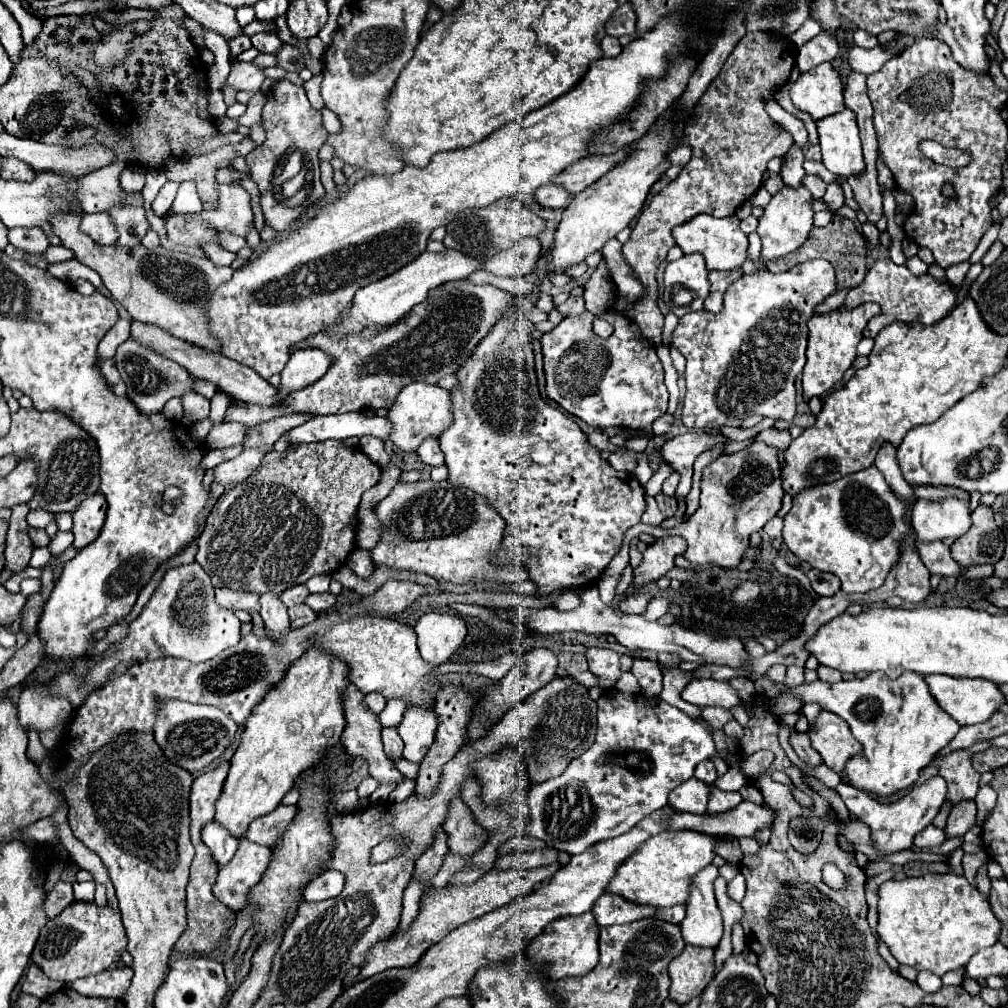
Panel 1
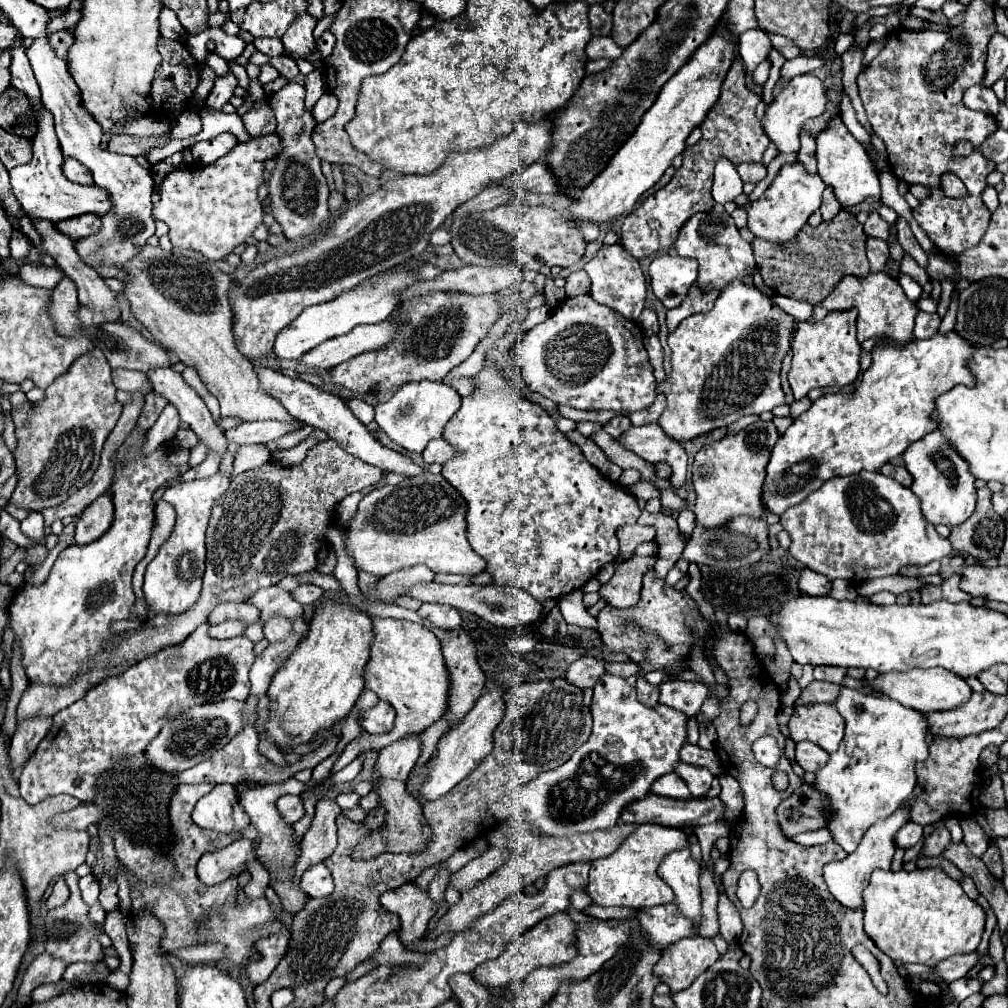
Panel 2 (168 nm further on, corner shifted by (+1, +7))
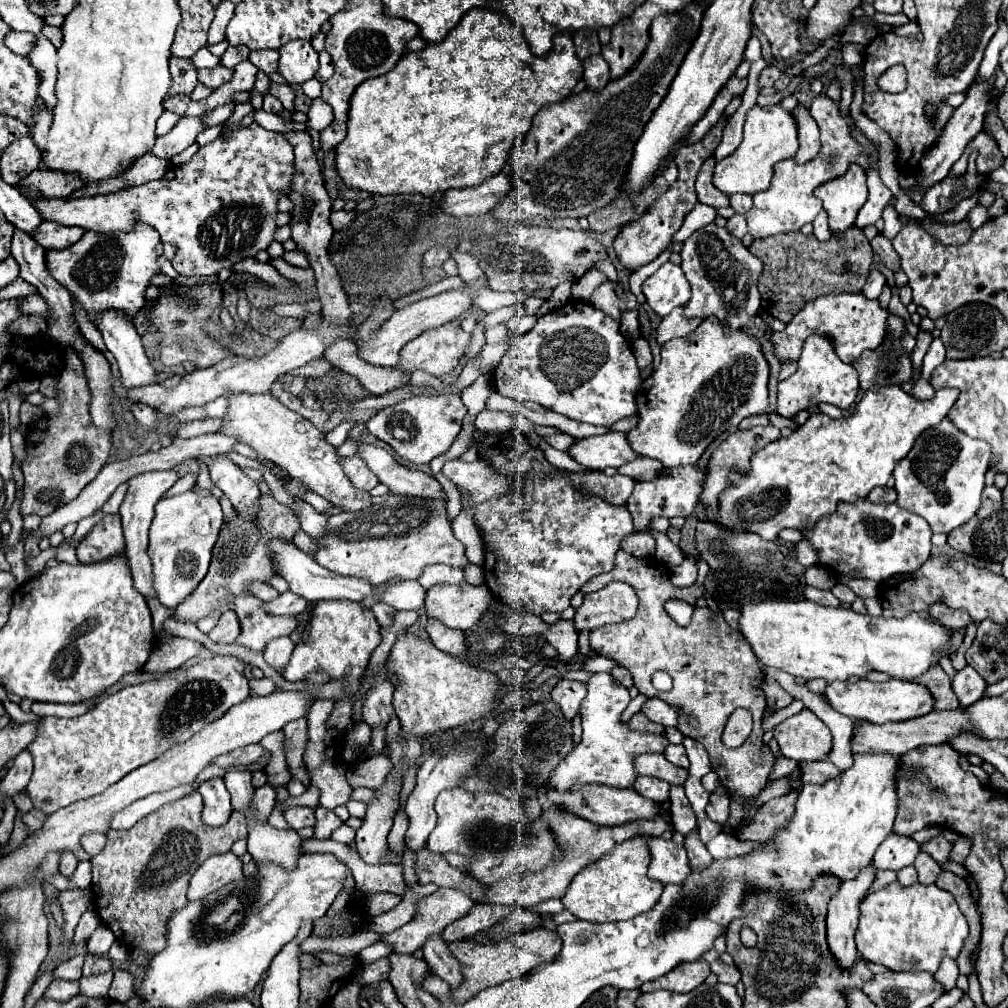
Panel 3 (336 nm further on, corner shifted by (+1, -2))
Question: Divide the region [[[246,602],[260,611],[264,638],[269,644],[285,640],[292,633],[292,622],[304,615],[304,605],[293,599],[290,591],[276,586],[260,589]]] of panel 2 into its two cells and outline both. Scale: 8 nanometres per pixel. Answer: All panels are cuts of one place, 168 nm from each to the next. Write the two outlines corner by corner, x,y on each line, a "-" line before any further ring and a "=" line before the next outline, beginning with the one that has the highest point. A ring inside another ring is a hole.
276,586
260,589
246,602
257,607
260,611
262,626
264,626
266,620
272,619
274,616
285,617
285,619
293,622
304,615
304,605
293,599
290,591
285,591
=
274,616
272,619
266,620
263,626
264,638
269,644
278,643
285,640
286,636
292,633
292,622
285,617

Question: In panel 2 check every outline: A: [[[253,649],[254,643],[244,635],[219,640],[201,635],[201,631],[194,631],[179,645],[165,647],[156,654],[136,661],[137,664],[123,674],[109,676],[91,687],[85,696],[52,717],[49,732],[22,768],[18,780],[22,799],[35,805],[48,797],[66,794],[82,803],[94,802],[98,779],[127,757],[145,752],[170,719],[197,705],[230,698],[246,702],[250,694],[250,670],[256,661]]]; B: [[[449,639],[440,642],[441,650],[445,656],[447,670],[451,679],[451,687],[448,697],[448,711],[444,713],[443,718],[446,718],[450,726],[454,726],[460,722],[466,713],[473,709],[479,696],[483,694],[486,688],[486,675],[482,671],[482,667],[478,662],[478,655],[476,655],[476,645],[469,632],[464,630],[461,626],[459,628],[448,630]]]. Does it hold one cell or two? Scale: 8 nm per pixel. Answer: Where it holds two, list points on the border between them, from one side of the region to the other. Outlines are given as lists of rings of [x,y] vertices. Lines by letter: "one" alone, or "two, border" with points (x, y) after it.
A: one
B: one

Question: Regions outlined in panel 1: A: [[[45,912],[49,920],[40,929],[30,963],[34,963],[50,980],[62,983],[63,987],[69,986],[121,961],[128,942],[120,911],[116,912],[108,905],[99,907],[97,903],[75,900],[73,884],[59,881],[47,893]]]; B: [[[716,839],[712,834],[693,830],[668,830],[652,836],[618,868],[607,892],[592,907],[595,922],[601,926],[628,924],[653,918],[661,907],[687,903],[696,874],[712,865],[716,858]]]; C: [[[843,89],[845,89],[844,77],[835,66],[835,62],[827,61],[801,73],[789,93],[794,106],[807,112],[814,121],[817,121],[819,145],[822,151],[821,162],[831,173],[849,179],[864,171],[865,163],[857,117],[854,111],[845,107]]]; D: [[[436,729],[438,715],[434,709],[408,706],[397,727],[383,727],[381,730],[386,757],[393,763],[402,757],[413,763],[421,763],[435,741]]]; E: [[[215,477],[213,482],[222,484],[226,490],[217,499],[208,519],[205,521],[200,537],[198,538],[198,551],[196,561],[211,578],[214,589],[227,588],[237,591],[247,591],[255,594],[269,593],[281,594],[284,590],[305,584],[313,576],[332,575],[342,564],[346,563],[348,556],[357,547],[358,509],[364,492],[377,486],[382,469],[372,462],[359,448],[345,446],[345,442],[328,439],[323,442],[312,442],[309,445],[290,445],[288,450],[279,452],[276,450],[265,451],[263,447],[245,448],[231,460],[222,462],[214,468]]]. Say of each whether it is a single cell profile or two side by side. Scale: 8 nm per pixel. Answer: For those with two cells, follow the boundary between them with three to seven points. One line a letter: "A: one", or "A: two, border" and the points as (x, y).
A: two, border (75, 901), (72, 901), (49, 919)
B: two, border (607, 891), (621, 894), (627, 900), (633, 901), (636, 904), (656, 905), (659, 907)
C: two, border (845, 107), (831, 114), (817, 121)
D: two, border (397, 727), (397, 733), (402, 741), (402, 756)
E: two, border (267, 451), (250, 475), (242, 481), (236, 481), (225, 487)

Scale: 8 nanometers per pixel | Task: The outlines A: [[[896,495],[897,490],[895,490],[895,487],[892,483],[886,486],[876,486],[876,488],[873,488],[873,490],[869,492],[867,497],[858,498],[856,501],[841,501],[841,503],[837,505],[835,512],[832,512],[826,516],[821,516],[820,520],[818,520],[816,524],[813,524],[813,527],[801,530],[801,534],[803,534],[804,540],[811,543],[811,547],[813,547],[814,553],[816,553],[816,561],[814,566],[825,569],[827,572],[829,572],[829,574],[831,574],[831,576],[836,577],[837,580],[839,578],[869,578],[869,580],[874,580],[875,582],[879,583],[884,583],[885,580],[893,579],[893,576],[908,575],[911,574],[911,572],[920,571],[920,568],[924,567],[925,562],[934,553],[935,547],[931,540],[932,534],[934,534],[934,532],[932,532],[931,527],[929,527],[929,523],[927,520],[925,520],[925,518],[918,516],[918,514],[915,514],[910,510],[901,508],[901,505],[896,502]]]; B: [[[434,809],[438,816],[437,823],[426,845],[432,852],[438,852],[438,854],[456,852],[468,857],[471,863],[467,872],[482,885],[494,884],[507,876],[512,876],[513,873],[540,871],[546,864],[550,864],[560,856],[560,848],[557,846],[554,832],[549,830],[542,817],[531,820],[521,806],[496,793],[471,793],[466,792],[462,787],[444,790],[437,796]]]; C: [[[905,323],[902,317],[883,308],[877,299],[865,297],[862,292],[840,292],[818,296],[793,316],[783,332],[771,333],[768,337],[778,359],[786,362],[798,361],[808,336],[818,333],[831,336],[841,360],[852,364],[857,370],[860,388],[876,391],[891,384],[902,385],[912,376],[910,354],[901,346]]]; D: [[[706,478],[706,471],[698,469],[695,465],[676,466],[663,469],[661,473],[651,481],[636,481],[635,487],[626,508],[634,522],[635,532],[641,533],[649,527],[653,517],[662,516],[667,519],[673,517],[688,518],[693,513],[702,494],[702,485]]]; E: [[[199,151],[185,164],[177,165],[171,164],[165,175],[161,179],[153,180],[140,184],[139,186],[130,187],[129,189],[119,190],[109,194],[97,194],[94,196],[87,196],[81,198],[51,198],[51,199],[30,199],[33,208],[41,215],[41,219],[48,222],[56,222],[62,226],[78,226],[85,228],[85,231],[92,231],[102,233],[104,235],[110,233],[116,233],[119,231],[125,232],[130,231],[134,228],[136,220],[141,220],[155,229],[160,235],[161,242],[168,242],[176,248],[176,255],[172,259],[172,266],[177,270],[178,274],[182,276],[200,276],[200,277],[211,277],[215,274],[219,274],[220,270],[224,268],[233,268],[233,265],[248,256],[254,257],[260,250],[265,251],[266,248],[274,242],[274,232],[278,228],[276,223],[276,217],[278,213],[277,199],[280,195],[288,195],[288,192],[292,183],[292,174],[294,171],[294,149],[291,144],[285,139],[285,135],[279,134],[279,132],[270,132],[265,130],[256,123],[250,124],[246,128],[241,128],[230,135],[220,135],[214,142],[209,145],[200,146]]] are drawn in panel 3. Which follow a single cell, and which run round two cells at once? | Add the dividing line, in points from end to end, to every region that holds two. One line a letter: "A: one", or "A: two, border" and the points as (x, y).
A: two, border (865, 497), (875, 502), (895, 501)
B: one
C: two, border (892, 315), (887, 319), (887, 334), (879, 348), (877, 350), (867, 350), (851, 363)
D: one
E: one

